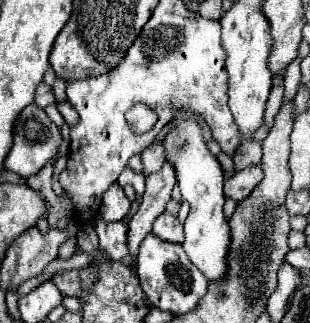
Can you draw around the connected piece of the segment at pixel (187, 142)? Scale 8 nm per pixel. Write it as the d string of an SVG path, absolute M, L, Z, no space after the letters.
M179 110L173 118L175 130L163 140L167 150L167 162L177 170L177 182L183 198L189 202L189 216L185 220L185 242L183 248L189 260L203 272L209 284L219 284L227 276L227 252L231 244L229 222L223 216L223 170L217 158L207 150L201 128L193 120L197 116L191 110Z

